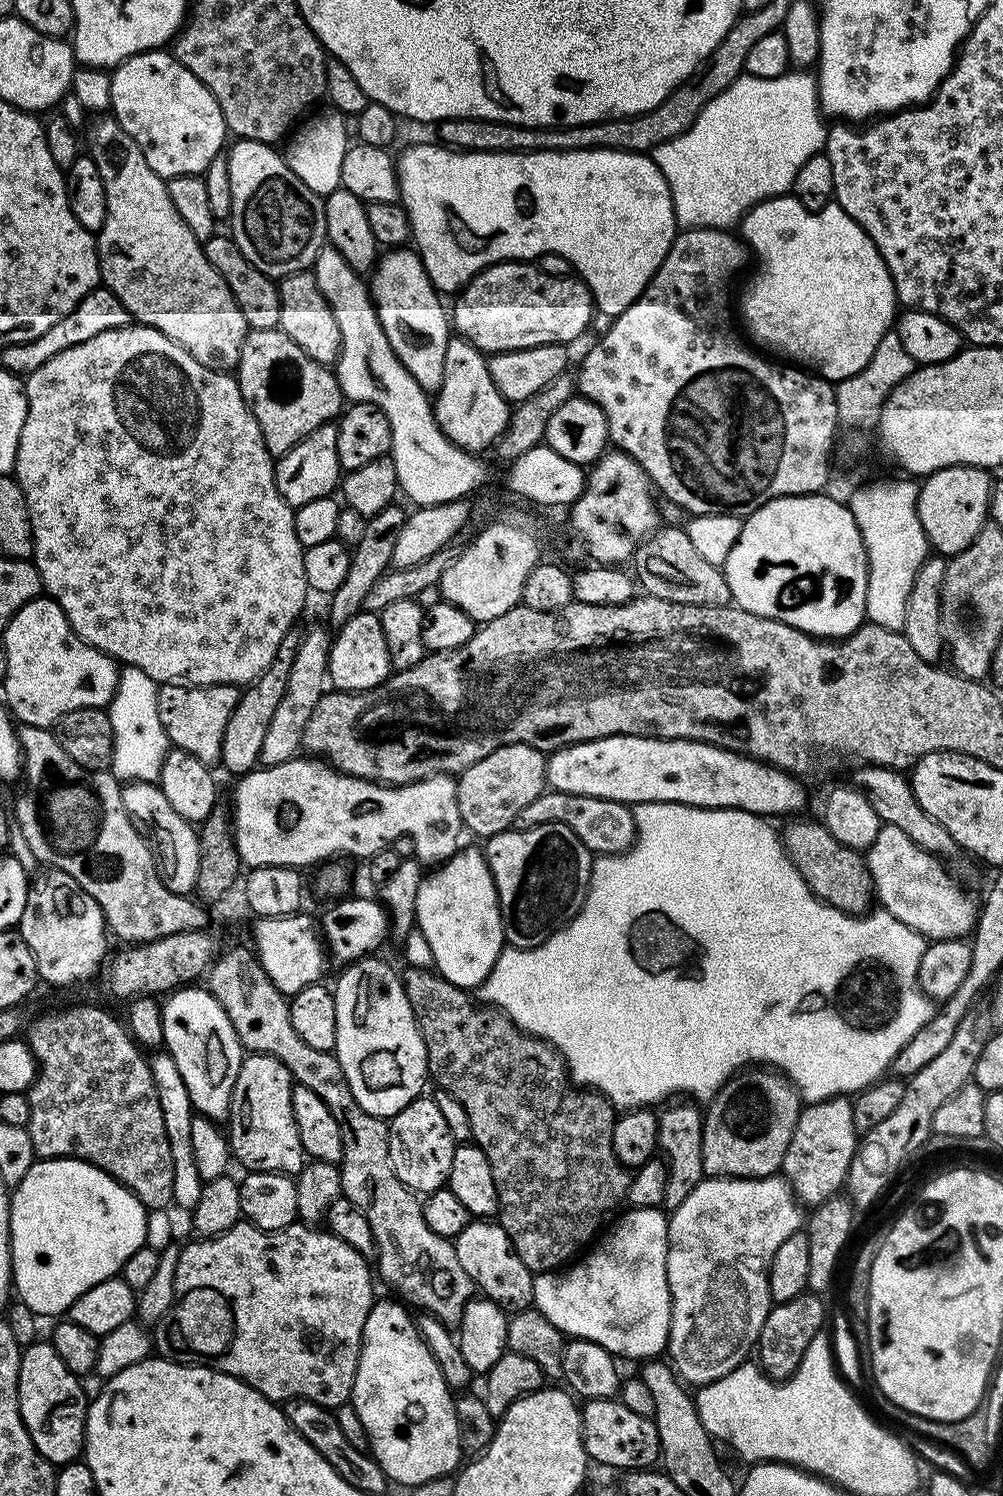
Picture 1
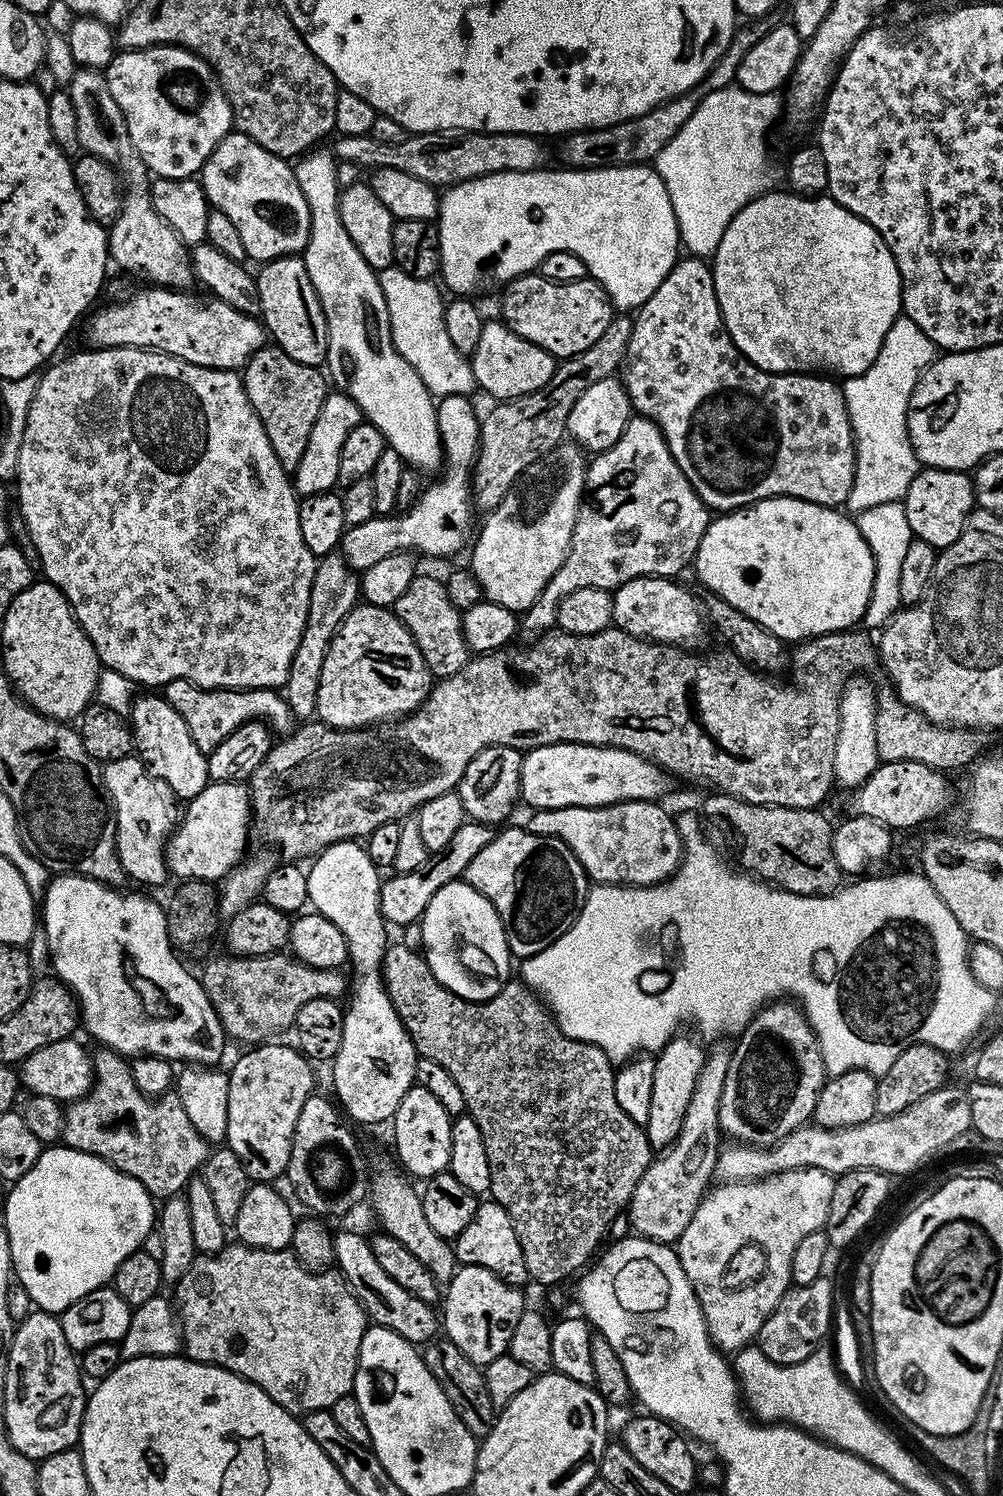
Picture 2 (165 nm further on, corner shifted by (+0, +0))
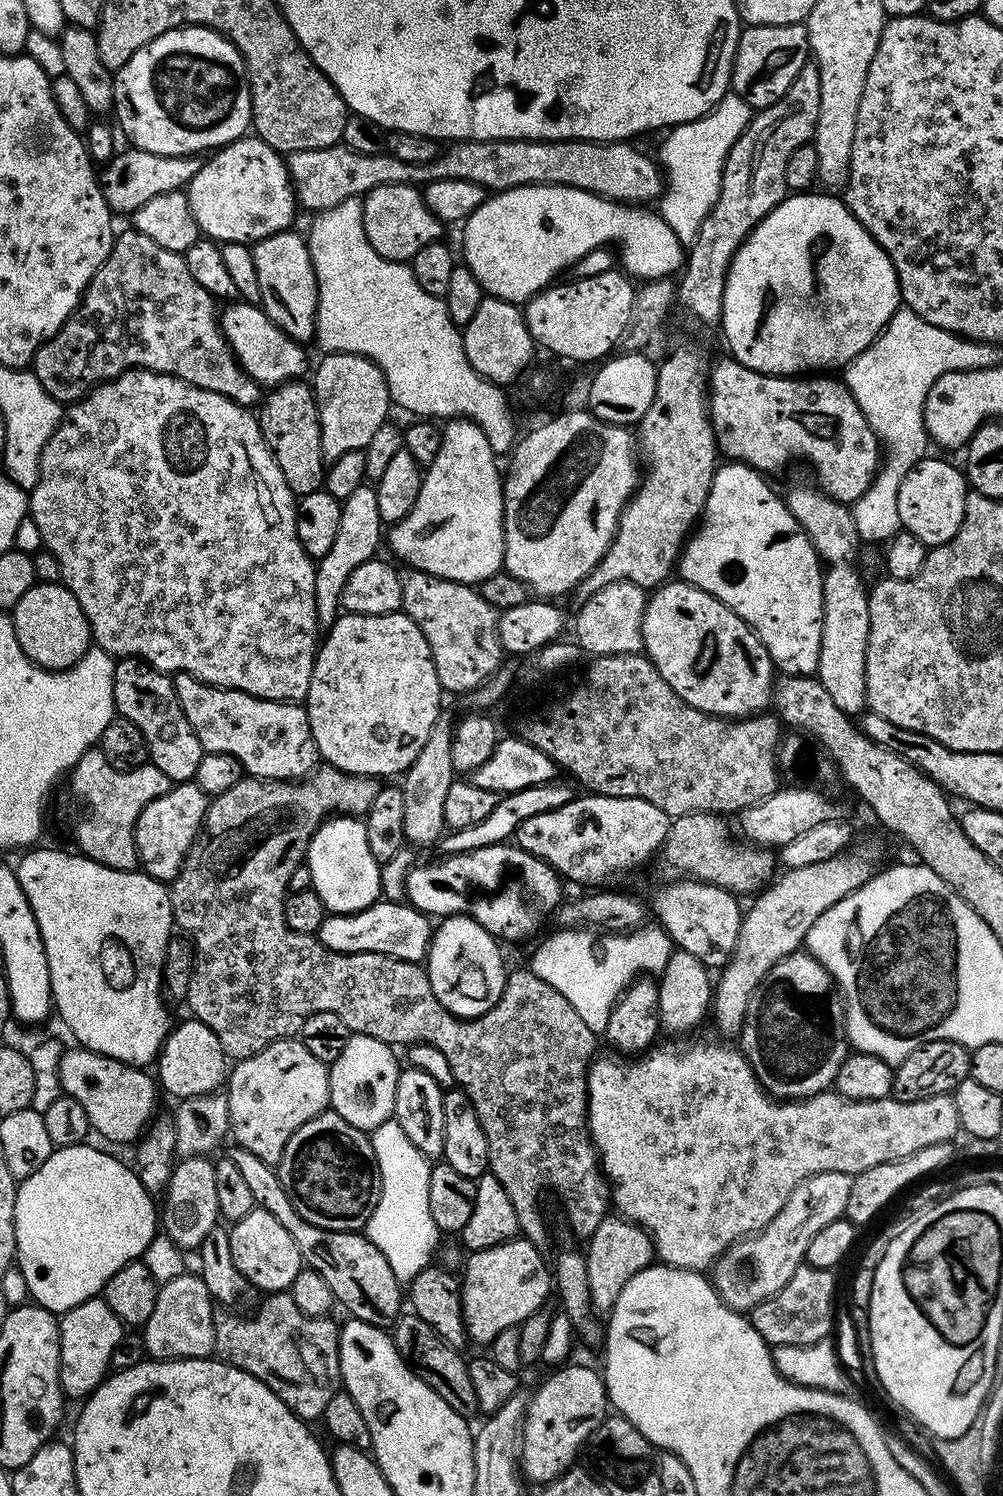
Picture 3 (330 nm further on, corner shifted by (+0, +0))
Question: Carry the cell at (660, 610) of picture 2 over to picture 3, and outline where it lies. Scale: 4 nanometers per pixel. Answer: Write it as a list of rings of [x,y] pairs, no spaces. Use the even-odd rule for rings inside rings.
[[[683,578],[669,579],[648,596],[642,642],[643,655],[666,678],[670,690],[694,710],[743,718],[763,713],[771,705],[774,661],[764,643],[734,610]]]

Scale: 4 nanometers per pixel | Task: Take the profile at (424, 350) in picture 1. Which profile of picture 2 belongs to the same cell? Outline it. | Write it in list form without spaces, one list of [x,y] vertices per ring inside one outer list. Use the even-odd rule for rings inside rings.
[[[468,396],[439,397],[436,421],[444,447],[444,462],[442,471],[435,477],[437,480],[421,491],[416,503],[399,514],[375,515],[370,522],[362,522],[362,526],[345,527],[338,551],[357,573],[362,574],[374,566],[374,562],[382,562],[382,558],[390,558],[390,554],[421,552],[424,556],[452,556],[463,550],[464,543],[466,548],[474,517],[472,468],[476,465],[476,451],[480,445],[481,422],[470,401]]]

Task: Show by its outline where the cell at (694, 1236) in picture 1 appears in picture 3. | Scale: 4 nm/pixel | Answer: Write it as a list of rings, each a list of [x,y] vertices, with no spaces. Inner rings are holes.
[[[823,1172],[808,1176],[790,1194],[786,1206],[778,1210],[774,1222],[766,1225],[761,1232],[736,1241],[720,1255],[710,1272],[716,1293],[728,1303],[735,1312],[751,1313],[758,1302],[778,1294],[786,1282],[805,1263],[806,1246],[814,1239],[814,1234],[822,1226],[841,1219],[847,1213],[850,1202],[852,1177],[841,1172]]]

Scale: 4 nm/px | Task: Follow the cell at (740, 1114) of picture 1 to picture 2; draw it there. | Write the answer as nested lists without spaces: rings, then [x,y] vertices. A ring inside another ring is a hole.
[[[787,999],[765,1004],[739,1033],[736,1042],[718,1102],[720,1131],[725,1137],[732,1136],[728,1138],[733,1141],[750,1144],[754,1148],[770,1148],[795,1128],[805,1127],[812,1120],[812,1111],[826,1079],[820,1043],[804,1009],[799,1003]]]

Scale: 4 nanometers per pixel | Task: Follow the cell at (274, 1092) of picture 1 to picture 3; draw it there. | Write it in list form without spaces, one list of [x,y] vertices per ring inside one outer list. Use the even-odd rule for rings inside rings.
[[[298,1038],[276,1040],[258,1054],[235,1061],[226,1076],[231,1139],[262,1162],[279,1165],[290,1134],[329,1107],[329,1071],[329,1065],[318,1062]]]

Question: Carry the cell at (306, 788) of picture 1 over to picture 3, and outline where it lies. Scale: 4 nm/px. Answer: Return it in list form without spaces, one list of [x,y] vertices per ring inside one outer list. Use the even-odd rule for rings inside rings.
[[[194,782],[177,783],[169,792],[154,798],[142,814],[134,830],[139,867],[158,881],[170,882],[178,874],[194,838],[202,831],[210,798]]]

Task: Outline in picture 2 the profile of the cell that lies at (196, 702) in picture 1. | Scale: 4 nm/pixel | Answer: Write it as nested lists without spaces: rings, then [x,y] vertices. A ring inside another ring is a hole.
[[[175,680],[164,685],[162,694],[166,702],[178,710],[182,722],[186,722],[190,738],[194,738],[198,750],[206,754],[214,751],[230,734],[234,734],[238,726],[251,720],[263,720],[276,734],[288,734],[294,728],[290,706],[274,688],[200,688],[188,680]]]

